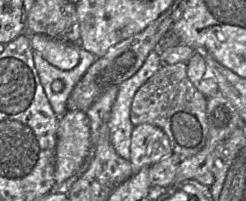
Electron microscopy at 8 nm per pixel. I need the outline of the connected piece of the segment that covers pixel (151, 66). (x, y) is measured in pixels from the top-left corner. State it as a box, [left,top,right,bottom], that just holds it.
[107,51,162,160]

